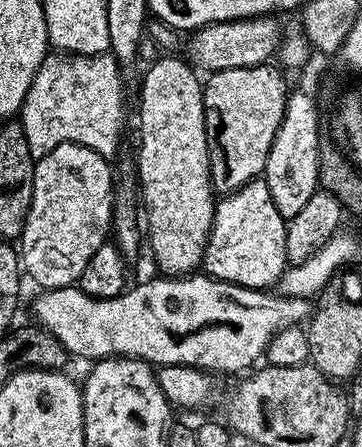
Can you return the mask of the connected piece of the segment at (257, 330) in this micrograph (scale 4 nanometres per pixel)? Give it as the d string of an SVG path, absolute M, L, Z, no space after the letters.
M193 272L187 276L157 277L149 282L140 282L137 286L129 285L123 294L113 298L95 298L82 292L76 284L57 290L44 290L41 298L32 306L36 313L35 321L49 330L67 348L73 359L141 358L156 368L195 366L197 370L215 372L217 375L239 375L255 367L259 358L261 361L270 340L277 332L288 326L307 323L310 317L310 302L307 298L285 298L279 292L251 290L232 282L210 278L203 272Z

